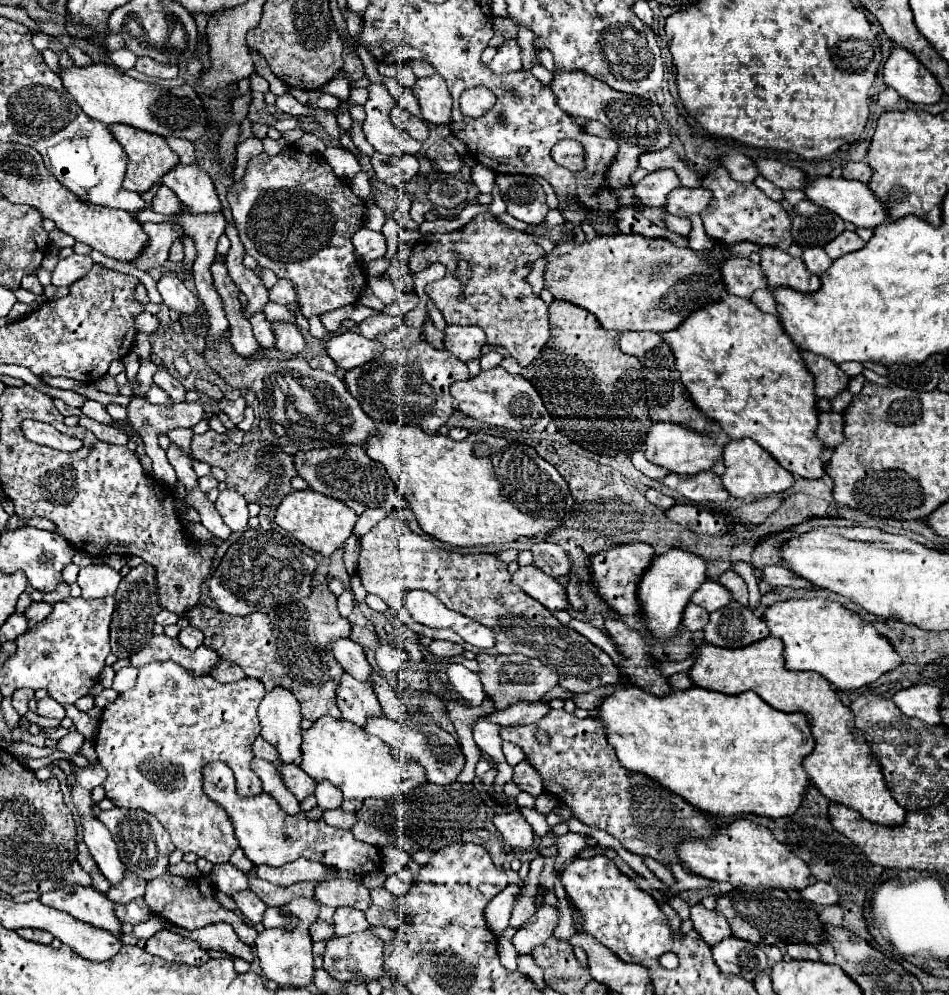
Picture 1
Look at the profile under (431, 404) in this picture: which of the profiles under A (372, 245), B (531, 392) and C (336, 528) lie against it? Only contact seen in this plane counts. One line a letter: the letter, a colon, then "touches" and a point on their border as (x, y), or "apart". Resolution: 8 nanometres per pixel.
A: apart
B: touches (450, 391)
C: apart

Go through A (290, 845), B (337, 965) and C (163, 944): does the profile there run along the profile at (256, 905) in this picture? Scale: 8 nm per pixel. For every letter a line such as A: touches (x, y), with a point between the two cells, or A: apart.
A: apart
B: apart
C: apart

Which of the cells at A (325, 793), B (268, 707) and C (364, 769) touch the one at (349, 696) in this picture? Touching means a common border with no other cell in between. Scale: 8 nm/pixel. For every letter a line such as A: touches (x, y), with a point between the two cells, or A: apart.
A: apart
B: apart
C: touches (352, 722)

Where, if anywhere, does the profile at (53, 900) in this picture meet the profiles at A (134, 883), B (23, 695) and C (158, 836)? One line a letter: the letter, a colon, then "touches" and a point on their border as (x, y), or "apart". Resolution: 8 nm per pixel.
A: touches (109, 899)
B: apart
C: apart

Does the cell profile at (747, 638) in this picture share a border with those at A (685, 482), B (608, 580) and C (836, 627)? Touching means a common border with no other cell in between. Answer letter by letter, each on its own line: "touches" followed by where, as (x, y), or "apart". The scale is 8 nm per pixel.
A: apart
B: apart
C: touches (767, 626)

